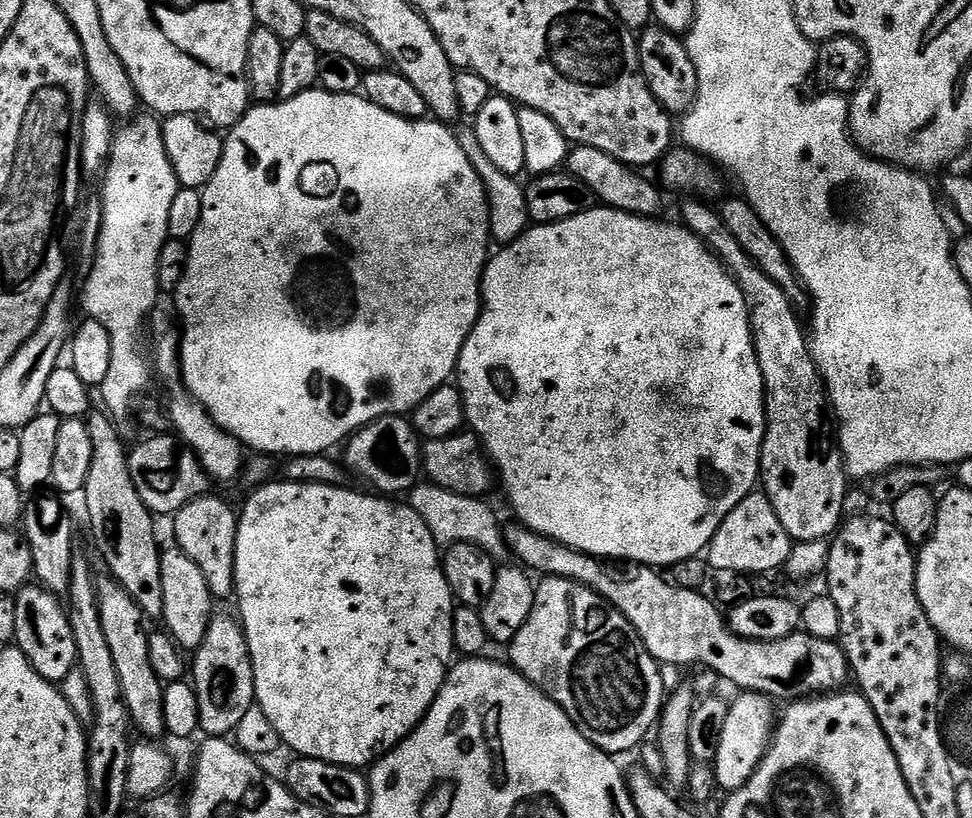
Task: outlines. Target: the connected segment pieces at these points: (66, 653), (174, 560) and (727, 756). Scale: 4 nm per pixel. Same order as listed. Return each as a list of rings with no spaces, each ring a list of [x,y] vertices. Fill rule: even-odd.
[[[25,586],[15,593],[14,637],[15,647],[26,654],[30,666],[51,684],[59,685],[77,667],[74,630],[61,597],[39,586]]]
[[[172,546],[169,552],[161,551],[160,566],[164,607],[162,624],[165,624],[163,627],[178,649],[198,649],[202,646],[202,638],[206,638],[206,630],[214,618],[214,597],[206,586],[206,578],[202,578],[202,570],[198,570],[198,566],[190,562],[188,555],[176,546]]]
[[[746,692],[737,695],[736,701],[728,704],[726,726],[722,726],[722,738],[718,738],[718,754],[714,761],[717,785],[725,793],[736,792],[758,770],[768,745],[772,742],[774,731],[773,701],[759,692]]]

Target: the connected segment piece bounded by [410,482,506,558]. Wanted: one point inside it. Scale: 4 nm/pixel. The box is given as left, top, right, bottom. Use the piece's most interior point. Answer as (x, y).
(452, 518)

